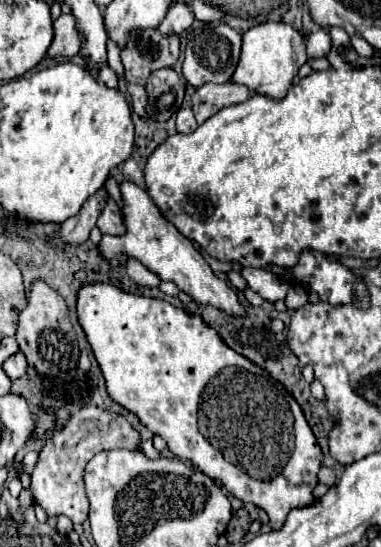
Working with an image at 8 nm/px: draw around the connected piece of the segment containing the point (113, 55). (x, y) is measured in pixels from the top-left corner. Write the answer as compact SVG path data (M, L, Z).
M107 40L107 62L109 66L121 76L123 74L123 64L121 64L121 58L119 58L119 46L113 44L113 40Z

